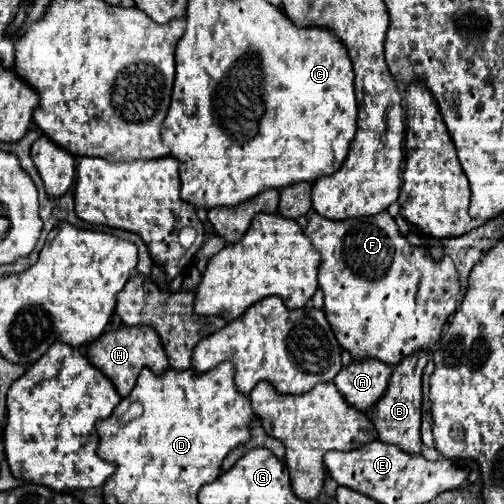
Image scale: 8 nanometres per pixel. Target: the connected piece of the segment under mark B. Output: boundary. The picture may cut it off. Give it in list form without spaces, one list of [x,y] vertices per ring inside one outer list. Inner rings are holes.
[[[419,350],[411,356],[405,356],[395,368],[389,378],[389,386],[381,400],[367,412],[371,422],[377,428],[379,440],[399,446],[405,452],[421,452],[421,376],[431,358],[429,350]]]

